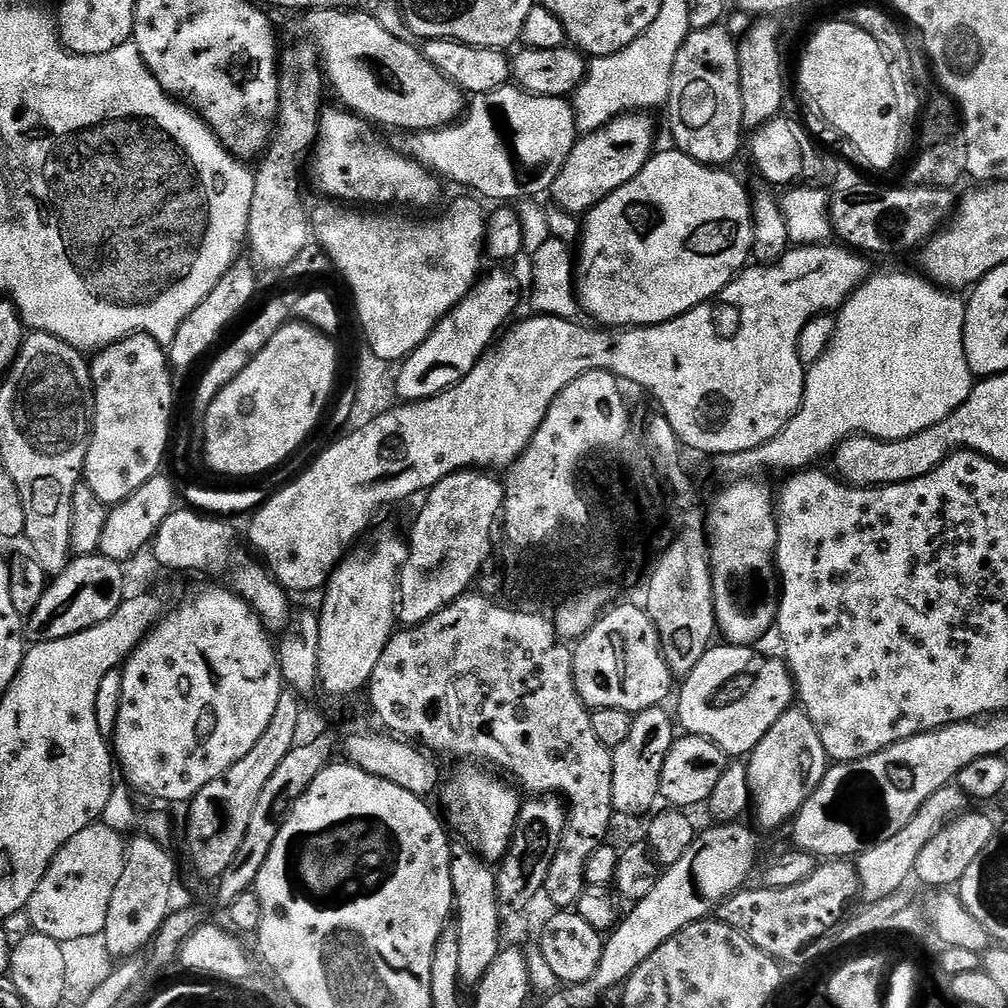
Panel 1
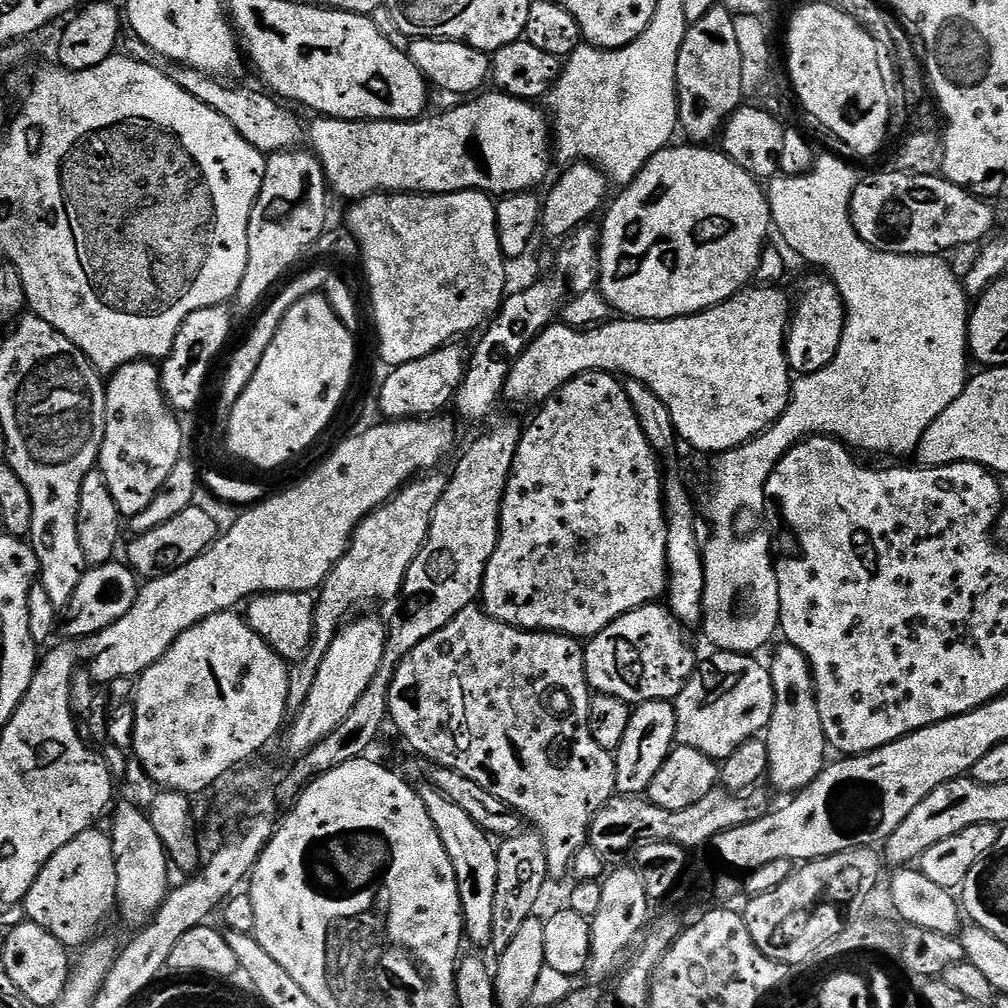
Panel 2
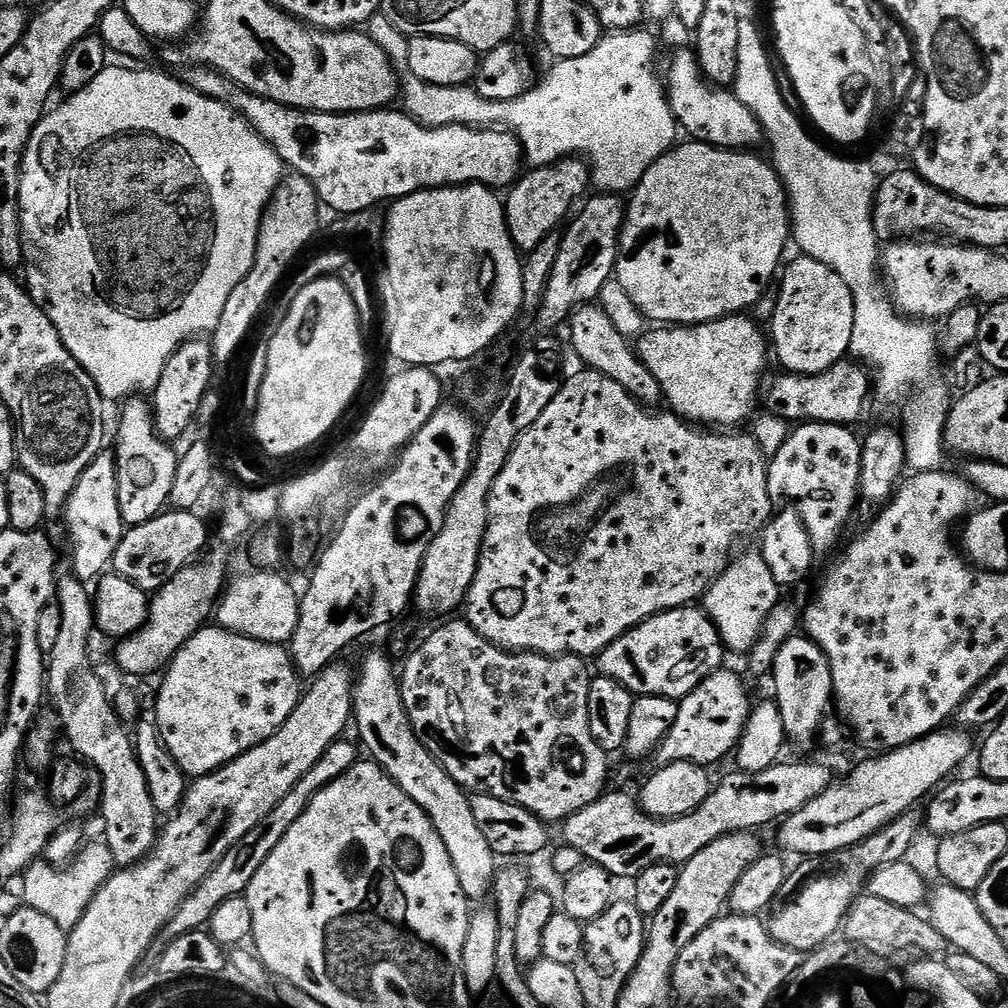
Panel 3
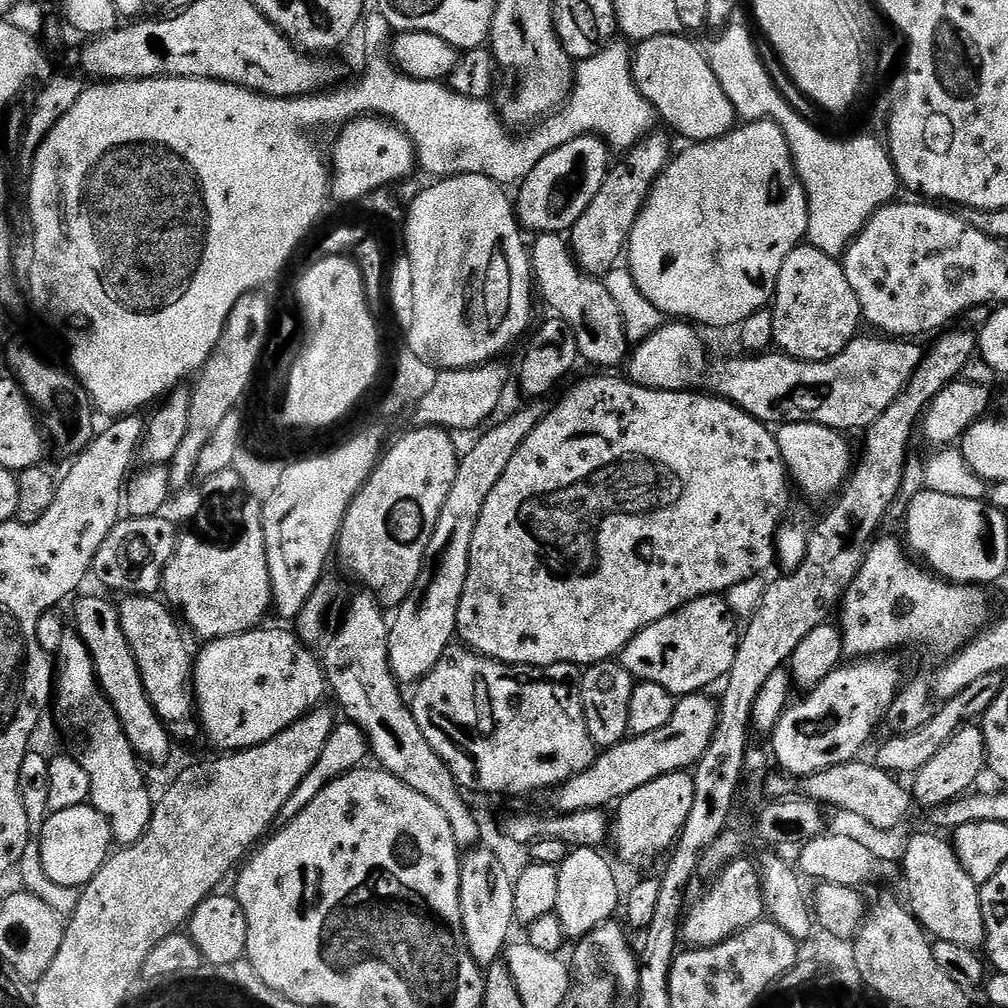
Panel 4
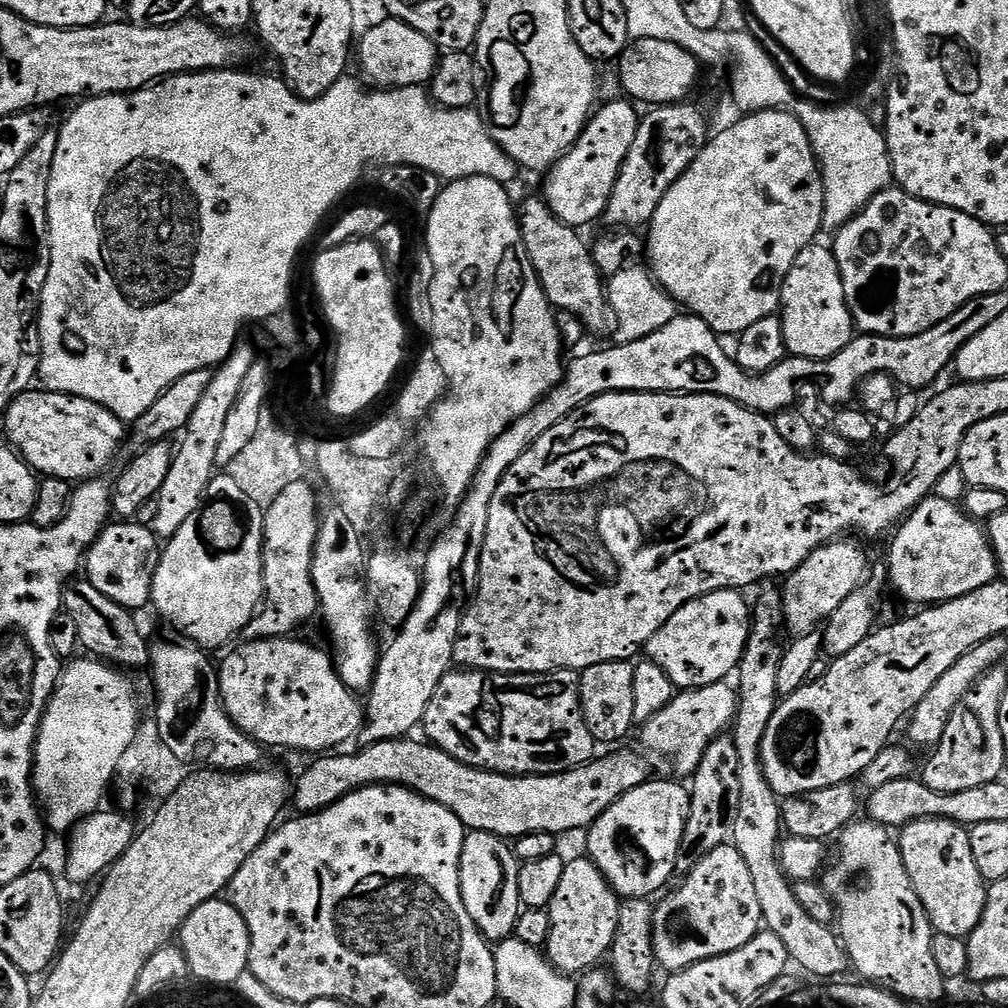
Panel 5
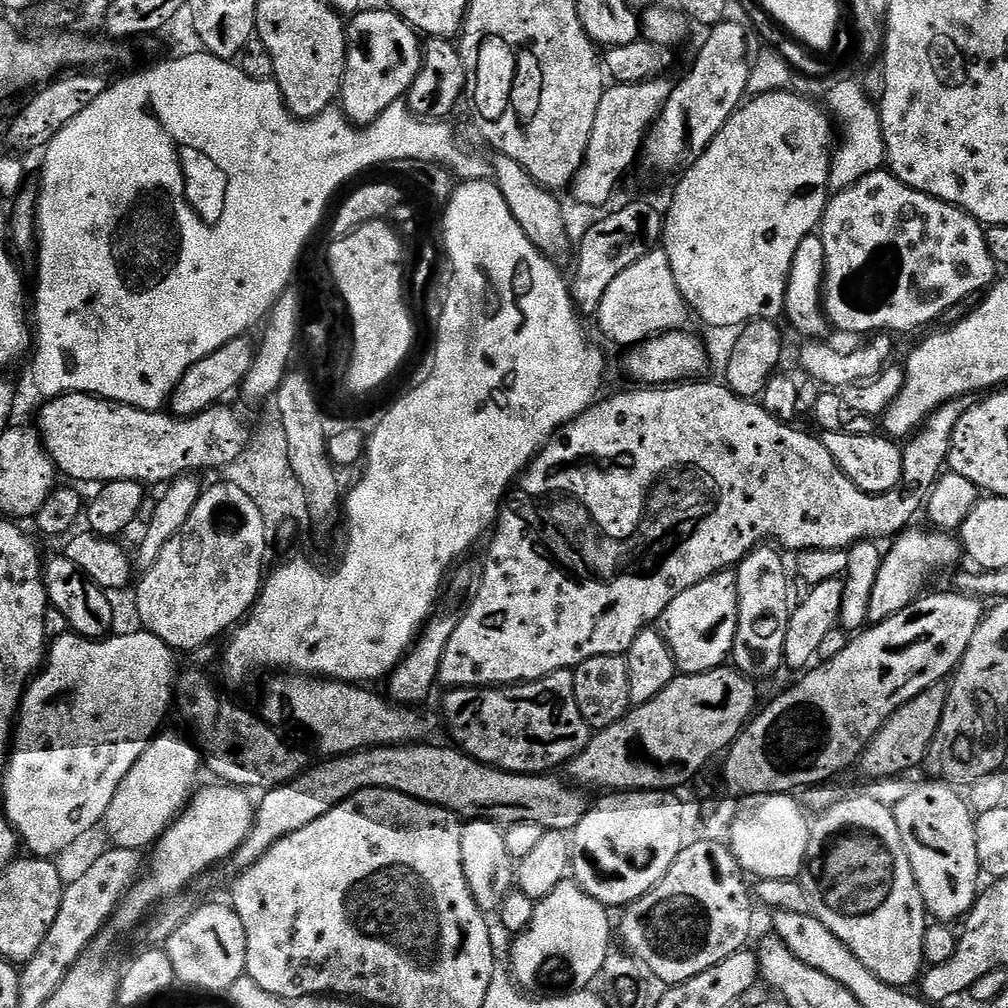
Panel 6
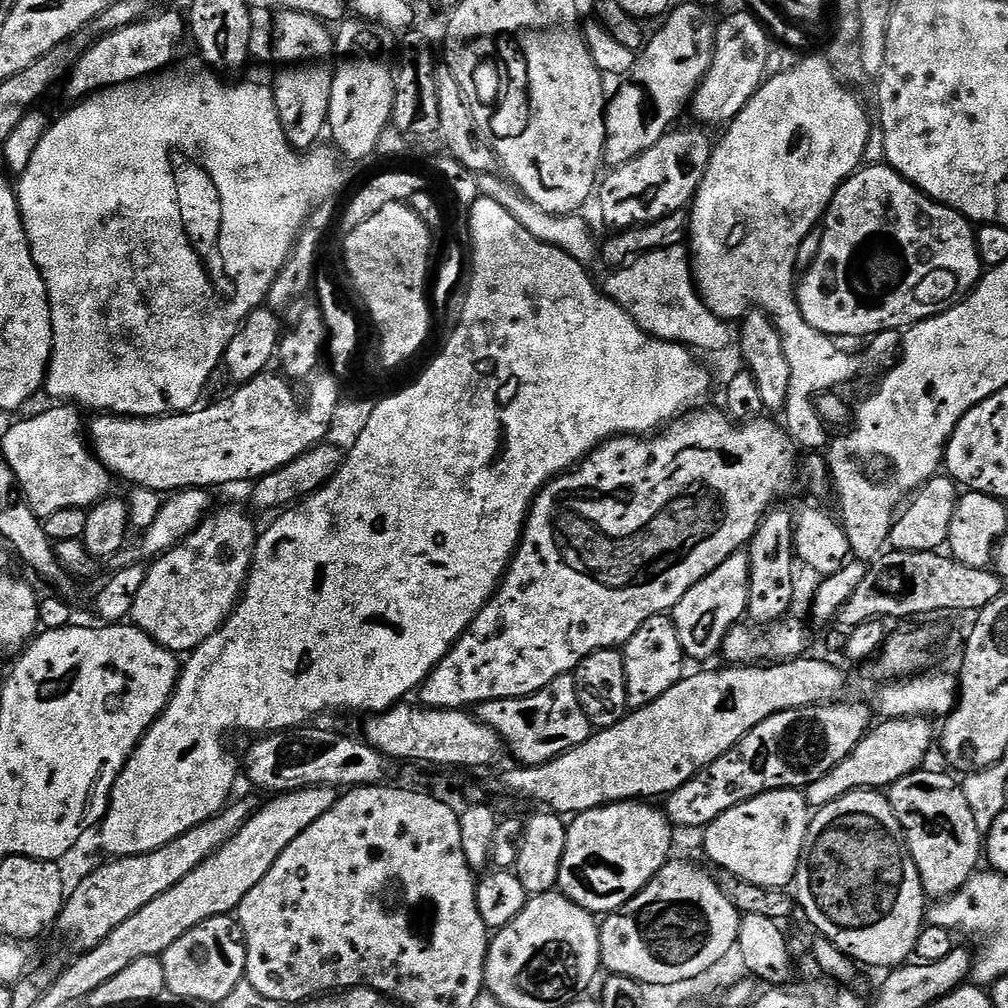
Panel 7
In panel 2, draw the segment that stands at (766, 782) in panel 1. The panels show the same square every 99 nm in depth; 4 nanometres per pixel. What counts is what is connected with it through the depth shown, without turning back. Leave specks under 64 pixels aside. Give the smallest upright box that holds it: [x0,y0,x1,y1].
[766,642,830,794]

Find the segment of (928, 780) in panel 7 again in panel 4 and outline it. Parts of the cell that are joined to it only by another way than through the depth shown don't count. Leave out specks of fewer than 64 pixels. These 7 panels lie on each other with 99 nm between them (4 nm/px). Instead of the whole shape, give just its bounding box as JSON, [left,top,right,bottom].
[902,836,985,949]

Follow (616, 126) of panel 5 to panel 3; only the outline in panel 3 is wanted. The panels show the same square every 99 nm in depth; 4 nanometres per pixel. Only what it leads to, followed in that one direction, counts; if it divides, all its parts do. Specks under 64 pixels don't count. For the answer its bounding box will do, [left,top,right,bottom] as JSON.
[504,158,590,254]

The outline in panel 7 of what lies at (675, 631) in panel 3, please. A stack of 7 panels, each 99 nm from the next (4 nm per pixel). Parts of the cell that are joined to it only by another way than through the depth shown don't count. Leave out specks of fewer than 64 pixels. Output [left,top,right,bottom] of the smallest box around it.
[672,551,750,661]

